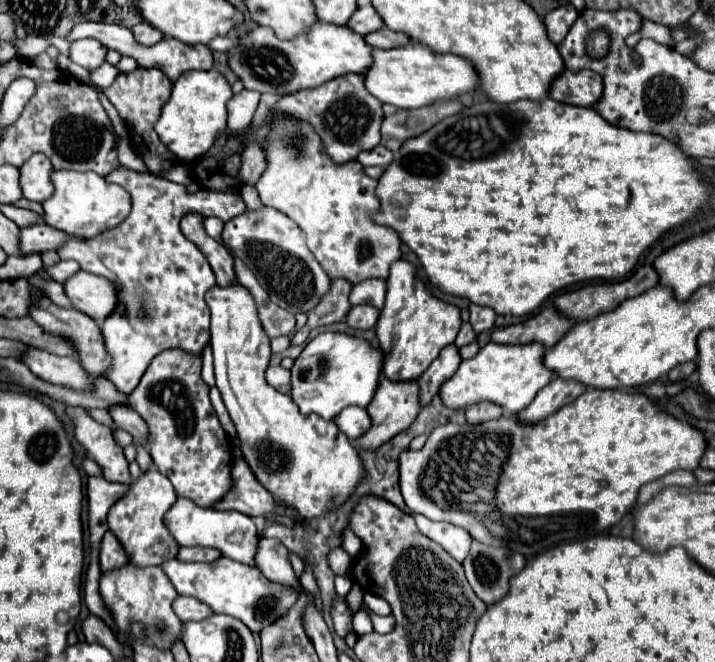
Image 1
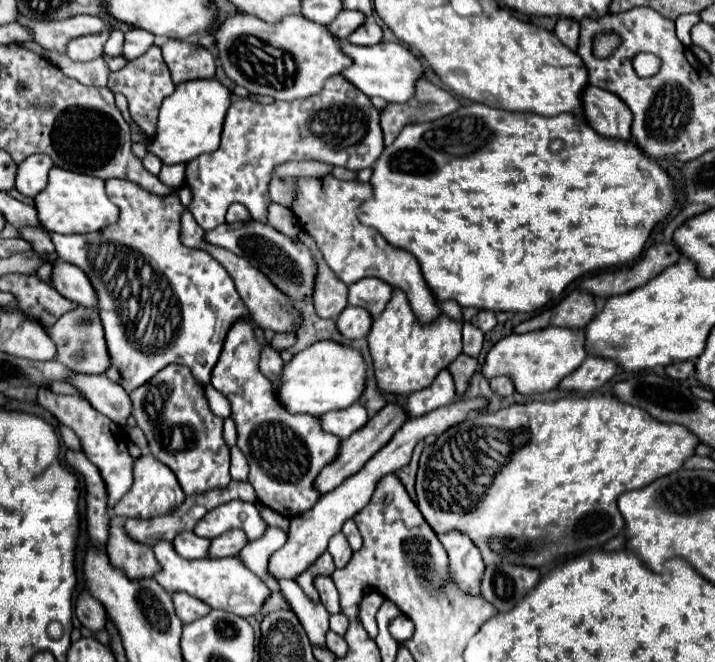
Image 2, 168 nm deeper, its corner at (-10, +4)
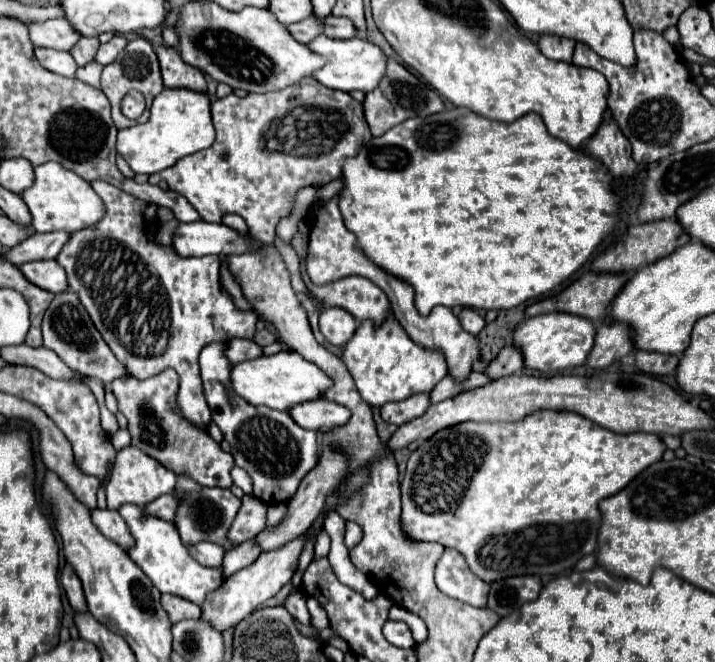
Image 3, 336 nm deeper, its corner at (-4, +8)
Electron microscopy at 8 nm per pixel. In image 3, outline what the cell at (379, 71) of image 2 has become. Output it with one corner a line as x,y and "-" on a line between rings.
318,35
312,43
310,49
314,49
316,53
322,53
322,57
326,57
326,65
314,75
322,85
330,87
330,89
340,89
340,91
354,91
360,89
364,93
376,89
380,85
380,81
386,77
386,55
384,51
366,41
366,39
330,39
326,35

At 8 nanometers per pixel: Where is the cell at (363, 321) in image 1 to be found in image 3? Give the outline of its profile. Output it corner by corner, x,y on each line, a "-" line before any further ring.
324,307
320,315
320,331
332,345
346,345
354,335
358,323
346,309

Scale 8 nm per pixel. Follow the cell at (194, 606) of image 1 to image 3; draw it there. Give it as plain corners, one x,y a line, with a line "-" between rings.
162,595
162,607
170,613
170,619
174,623
182,621
182,619
194,619
194,617
200,617
200,607
194,605
192,601
186,601
184,597
178,597
178,595

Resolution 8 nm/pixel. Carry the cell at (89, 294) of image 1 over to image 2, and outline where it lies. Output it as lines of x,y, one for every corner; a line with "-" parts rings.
56,261
52,265
50,281
52,281
52,287
62,297
68,297
70,301
74,301
78,305
86,305
86,307
96,305
96,293
92,289
88,277
84,273
80,273
80,269
76,265

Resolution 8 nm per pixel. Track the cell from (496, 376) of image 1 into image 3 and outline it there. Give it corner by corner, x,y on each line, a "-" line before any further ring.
548,313
536,315
522,321
514,333
512,341
524,355
524,367
536,369
542,373
554,373
568,367
578,367
586,361
592,343
594,343
596,327
590,321
582,321
580,317
570,317
568,313

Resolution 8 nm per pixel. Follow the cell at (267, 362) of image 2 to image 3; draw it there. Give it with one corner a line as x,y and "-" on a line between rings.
234,339
234,341
228,341
228,359
234,365
236,363
242,363
242,361
258,359
262,355
264,355
262,347
256,345
254,341
250,341
250,339

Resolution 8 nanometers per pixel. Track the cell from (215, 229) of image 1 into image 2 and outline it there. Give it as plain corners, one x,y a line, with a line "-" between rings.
342,75
330,77
316,97
304,101
258,105
250,99
238,99
226,113
220,147
186,163
184,183
192,191
190,213
202,229
214,229
224,223
226,209
232,203
242,203
253,220
267,223
268,205
272,203
268,183
278,165
286,161
320,161
360,171
372,167
382,149
378,109

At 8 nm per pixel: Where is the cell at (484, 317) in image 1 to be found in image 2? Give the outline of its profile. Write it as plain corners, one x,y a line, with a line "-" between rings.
480,311
476,317
472,317
472,323
474,323
478,329
482,329
484,333
488,333
488,331
494,329
496,317
494,317
492,311

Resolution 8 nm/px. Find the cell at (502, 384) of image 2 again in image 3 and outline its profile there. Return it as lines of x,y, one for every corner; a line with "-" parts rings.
506,345
496,359
490,361
490,365
486,367
486,375
494,381
494,379
500,379
500,377
508,377
508,375
514,375
516,371
520,371
524,365
522,365
522,353
514,347
514,345

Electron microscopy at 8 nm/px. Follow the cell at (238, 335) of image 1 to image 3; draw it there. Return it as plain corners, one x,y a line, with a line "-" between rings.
214,343
214,345
206,345
202,349
202,353
200,353
200,375
202,375
202,383
204,383
204,395
206,395
206,401
208,401
210,411
212,411
212,421
220,427
220,431
224,433
224,439
230,443
232,457
234,457
236,465
246,469
246,473
252,477
252,481
254,481
252,495
256,499
260,499
262,503
266,503
266,505
286,503
294,497
300,481
304,479
304,475
310,469
314,469
314,465
318,461
316,431
302,429
290,417
288,411
274,411
274,409
266,409
266,407
254,407
254,405
246,403
242,397
236,397
236,393
226,387
226,385
232,385
230,371
232,371
232,363
226,357
226,343

